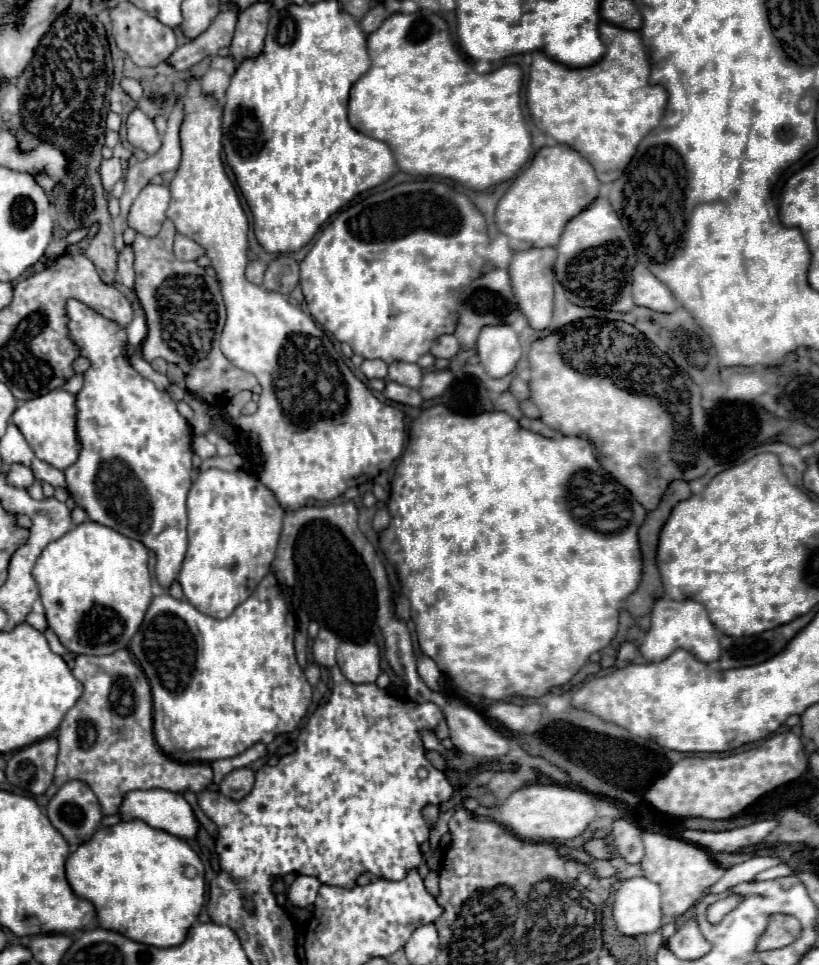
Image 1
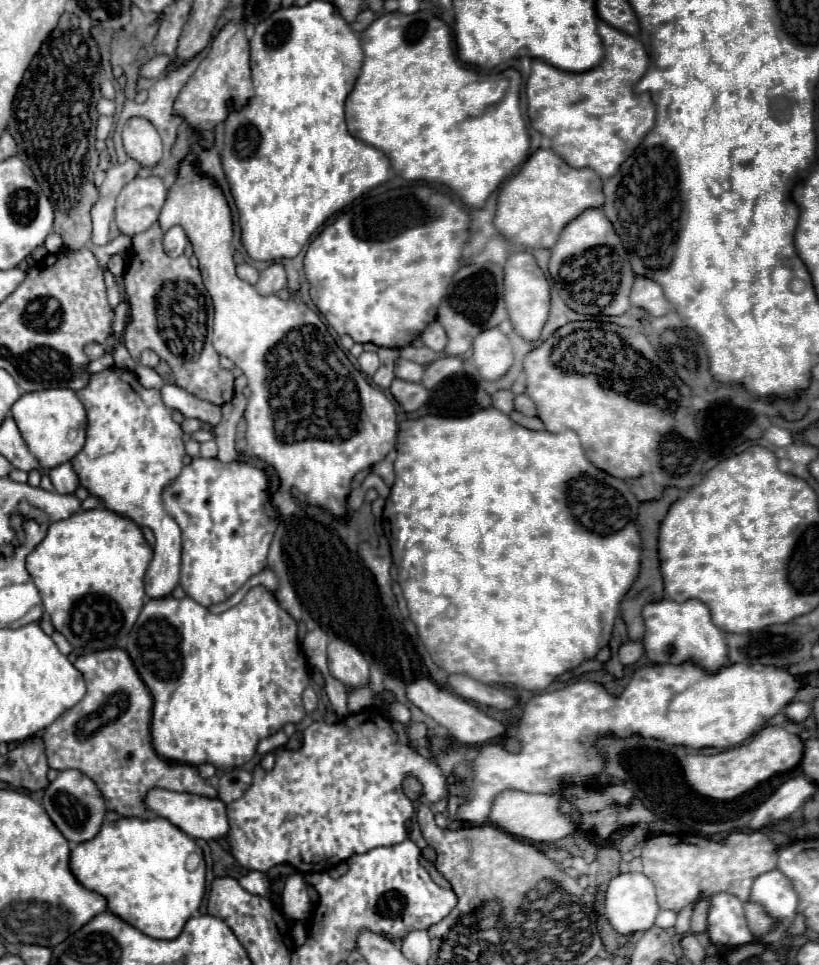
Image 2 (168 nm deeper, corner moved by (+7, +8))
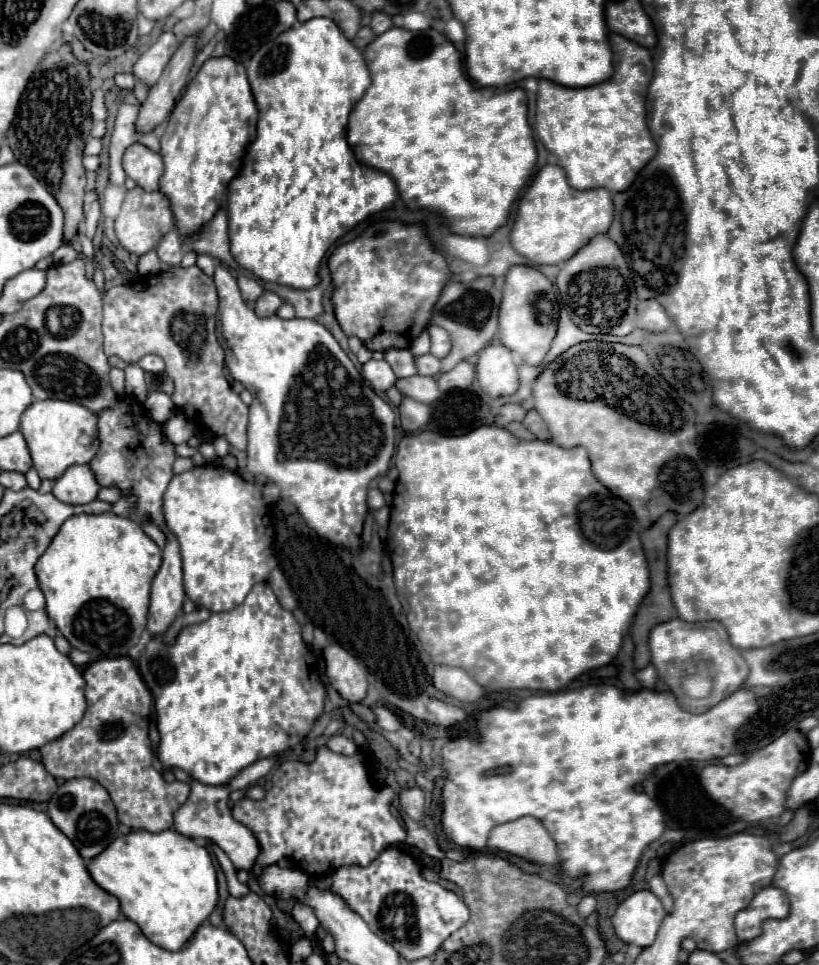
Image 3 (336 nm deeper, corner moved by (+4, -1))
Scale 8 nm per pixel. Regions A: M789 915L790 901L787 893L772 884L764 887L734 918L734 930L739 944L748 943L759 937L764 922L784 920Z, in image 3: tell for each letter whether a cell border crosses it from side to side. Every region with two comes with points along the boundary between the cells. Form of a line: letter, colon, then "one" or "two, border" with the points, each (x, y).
A: one

